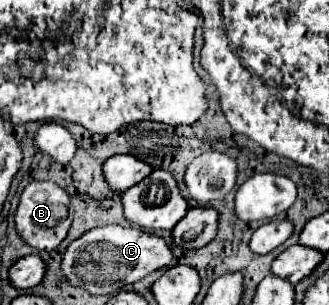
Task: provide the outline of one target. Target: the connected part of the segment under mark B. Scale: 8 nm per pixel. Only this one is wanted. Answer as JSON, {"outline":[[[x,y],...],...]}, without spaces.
{"outline":[[[30,182],[26,186],[20,198],[20,206],[16,210],[16,228],[28,246],[36,248],[38,252],[52,252],[66,238],[70,224],[70,196],[64,188],[54,182]]]}

